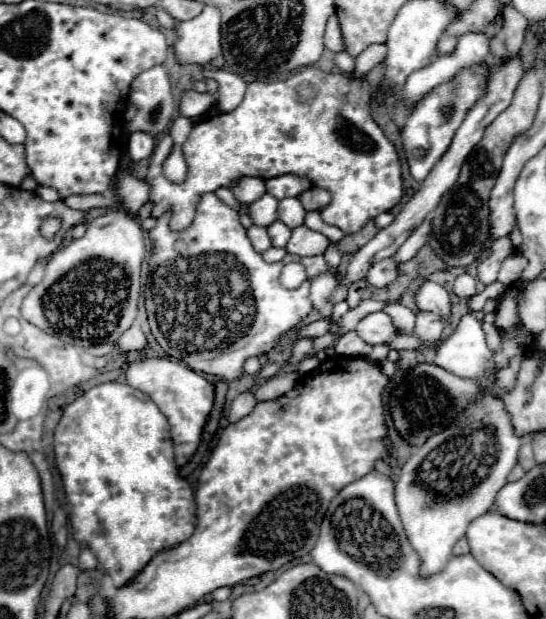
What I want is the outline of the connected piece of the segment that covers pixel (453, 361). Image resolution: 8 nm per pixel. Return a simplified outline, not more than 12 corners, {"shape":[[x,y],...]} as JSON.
{"shape":[[463,315],[455,333],[435,345],[435,363],[457,377],[495,377],[511,391],[521,367],[493,361],[481,323]]}

